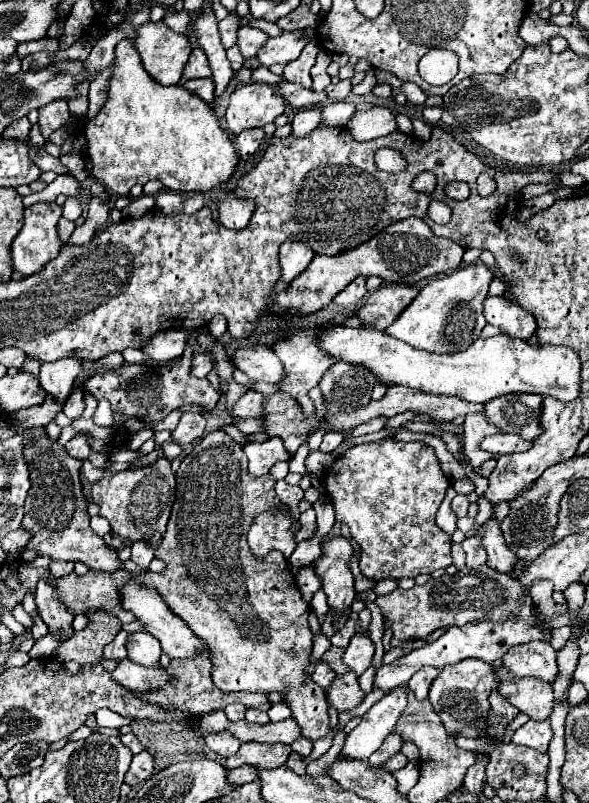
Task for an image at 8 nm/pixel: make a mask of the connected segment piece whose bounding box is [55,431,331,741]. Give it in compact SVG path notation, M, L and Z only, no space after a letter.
M213 431L205 435L181 461L175 479L175 505L167 523L167 531L163 535L163 543L155 551L155 555L167 563L167 569L163 573L145 575L131 573L125 569L117 569L117 573L97 573L97 569L89 569L81 577L73 571L55 583L59 597L65 601L67 609L73 615L105 609L107 613L119 617L121 623L131 623L135 621L135 617L121 605L121 585L125 585L125 581L137 581L139 585L157 591L165 599L169 609L177 617L181 617L199 639L209 645L213 655L213 683L217 685L217 689L221 689L223 693L277 691L281 693L283 703L291 709L291 717L297 721L297 725L301 725L301 735L305 739L317 741L319 737L325 737L331 731L327 699L323 695L323 689L315 685L313 679L307 675L313 649L313 633L307 623L309 605L301 599L301 593L295 587L291 565L287 563L283 553L273 551L265 555L265 559L257 561L257 557L253 557L247 545L247 531L257 515L261 515L263 511L287 511L287 507L279 501L275 493L275 479L271 475L251 477L247 471L243 445L223 431Z

